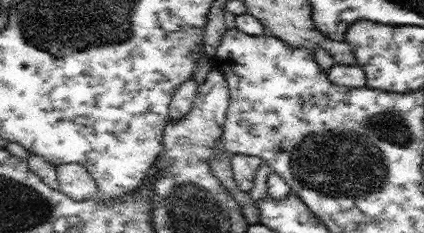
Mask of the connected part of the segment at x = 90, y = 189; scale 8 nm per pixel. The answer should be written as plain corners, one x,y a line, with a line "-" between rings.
61,164
57,167
59,190
72,199
82,201
95,199
99,195
98,187
90,173
79,164

